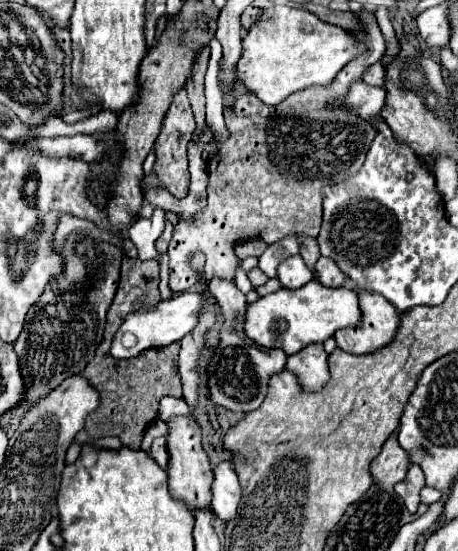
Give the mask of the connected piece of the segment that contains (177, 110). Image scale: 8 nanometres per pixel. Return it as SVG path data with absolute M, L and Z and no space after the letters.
M179 91L165 113L163 119L163 129L155 141L155 165L153 171L159 177L159 181L165 185L165 189L177 197L183 199L189 189L189 171L187 171L187 143L191 141L191 135L195 131L195 121L193 121L193 111L187 99L187 91Z

